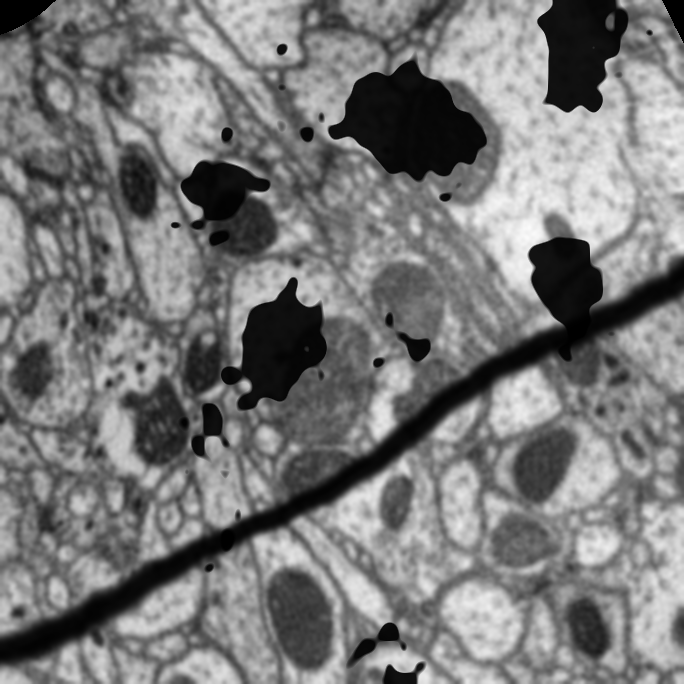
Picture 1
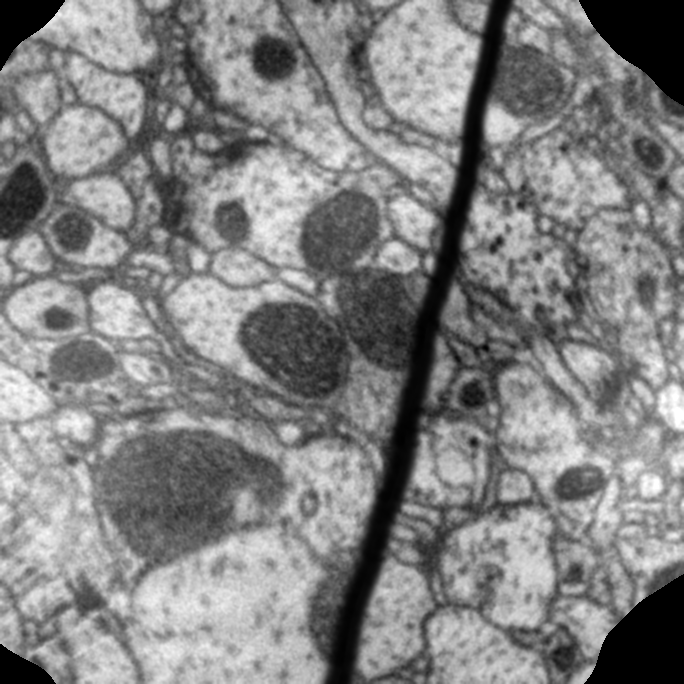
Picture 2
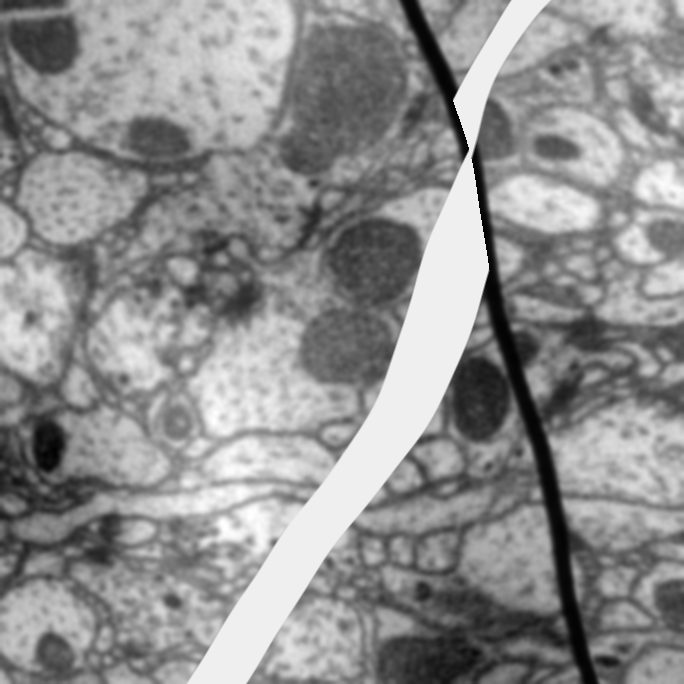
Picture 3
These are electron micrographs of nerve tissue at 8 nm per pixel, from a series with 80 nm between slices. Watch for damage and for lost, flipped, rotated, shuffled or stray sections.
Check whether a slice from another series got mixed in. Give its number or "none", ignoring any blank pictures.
none

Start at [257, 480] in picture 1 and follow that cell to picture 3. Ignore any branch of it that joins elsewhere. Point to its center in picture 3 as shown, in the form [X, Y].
[445, 461]

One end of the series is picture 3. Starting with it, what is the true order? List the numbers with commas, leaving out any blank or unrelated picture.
3, 2, 1

